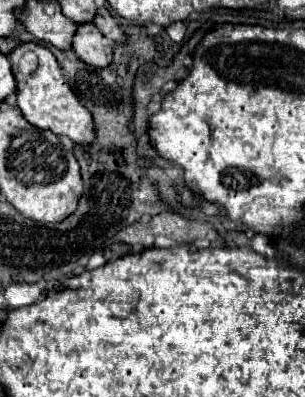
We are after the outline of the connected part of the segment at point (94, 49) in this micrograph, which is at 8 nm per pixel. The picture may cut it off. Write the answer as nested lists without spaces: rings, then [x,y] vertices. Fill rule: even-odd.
[[[91,22],[79,24],[73,34],[73,52],[87,64],[99,68],[111,64],[111,42]]]

